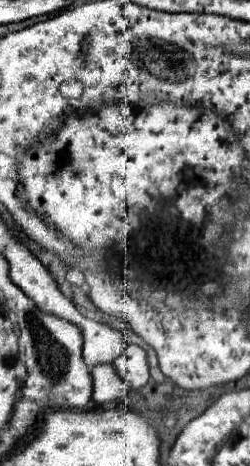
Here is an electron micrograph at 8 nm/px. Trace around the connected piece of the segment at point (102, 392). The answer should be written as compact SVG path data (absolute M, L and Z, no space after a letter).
M95 366L91 370L93 376L93 402L109 404L123 398L129 392L129 386L115 374L115 366Z

